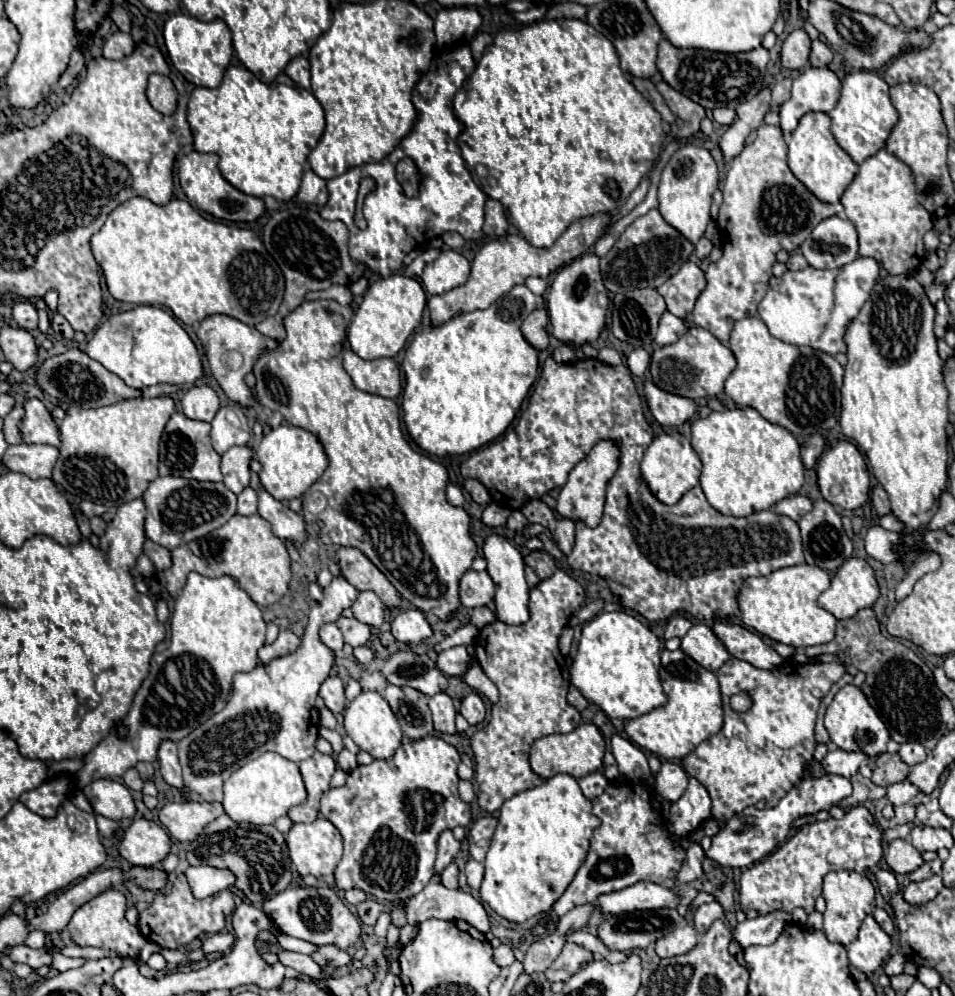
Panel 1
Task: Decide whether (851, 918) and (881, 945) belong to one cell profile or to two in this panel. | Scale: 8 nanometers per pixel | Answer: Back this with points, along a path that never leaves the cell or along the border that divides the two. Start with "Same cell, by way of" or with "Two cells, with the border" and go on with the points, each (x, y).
Two cells, with the border (846, 947), (849, 944), (851, 944), (853, 940), (857, 939), (859, 928), (861, 927), (863, 920), (869, 914), (871, 914)

